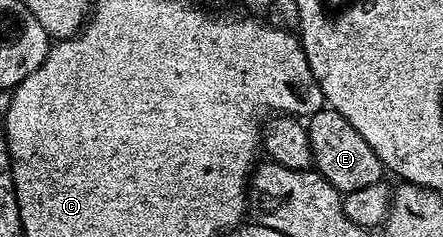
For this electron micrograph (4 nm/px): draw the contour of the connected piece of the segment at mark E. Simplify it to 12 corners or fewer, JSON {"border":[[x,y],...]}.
{"border":[[331,106],[308,116],[313,167],[339,192],[382,182],[375,149]]}

